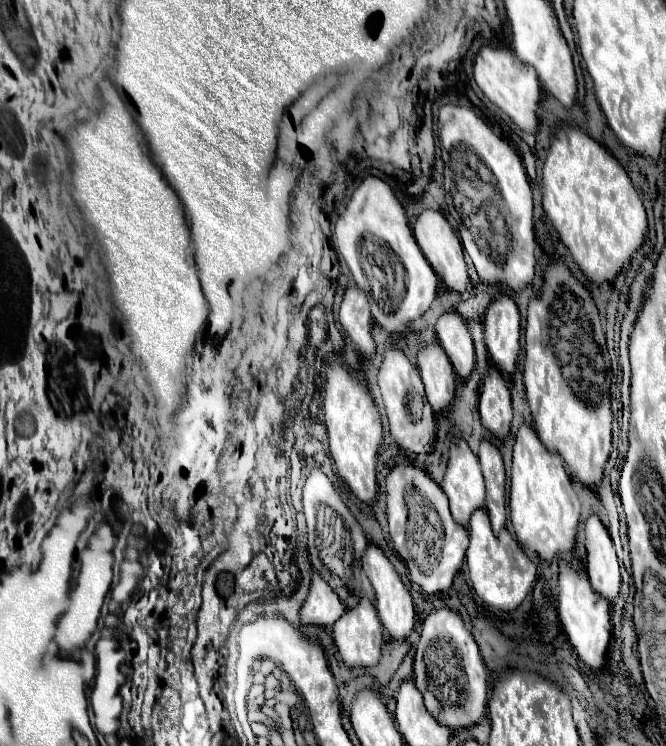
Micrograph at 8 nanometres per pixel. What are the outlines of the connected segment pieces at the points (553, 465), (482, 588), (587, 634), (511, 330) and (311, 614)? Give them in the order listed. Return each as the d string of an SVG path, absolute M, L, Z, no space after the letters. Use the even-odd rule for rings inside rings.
M529 424L519 426L513 444L509 510L513 532L525 550L535 550L545 562L551 562L557 554L573 550L577 538L575 528L581 516L579 498L573 492L571 476L563 466L563 458L549 452Z
M483 508L475 510L475 514L471 516L469 536L471 536L471 544L467 550L467 564L469 564L469 578L473 582L477 596L485 604L497 610L509 612L517 608L533 588L537 576L535 564L527 558L527 554L511 534L503 532L501 538L493 534L487 512Z
M559 560L559 620L563 624L565 634L569 636L573 648L577 650L579 658L591 666L601 668L605 662L605 650L611 640L611 604L601 594L591 590L591 582L587 582L587 574L581 574L573 568L571 562Z
M501 294L487 308L483 318L485 346L491 354L491 360L503 372L513 372L517 354L519 354L519 336L521 336L521 314L517 304L507 294Z
M311 568L311 588L301 608L301 622L331 628L343 612L345 612L345 606L339 600L339 596L323 580L323 576L315 568Z

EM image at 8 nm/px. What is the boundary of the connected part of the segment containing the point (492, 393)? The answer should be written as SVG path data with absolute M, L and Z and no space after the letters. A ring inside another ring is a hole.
M489 366L479 394L479 412L481 424L495 434L497 438L505 438L511 426L511 392L495 366Z

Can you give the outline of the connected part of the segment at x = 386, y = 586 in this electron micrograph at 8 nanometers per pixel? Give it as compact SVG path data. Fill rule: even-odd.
M369 544L365 556L363 556L363 570L369 576L375 594L377 594L377 614L381 618L381 624L385 626L385 630L395 638L395 640L403 640L411 634L413 626L415 626L415 608L413 608L413 598L409 594L409 590L405 588L405 584L401 582L399 574L395 572L393 564L389 562L389 558L383 554L383 550L377 544Z

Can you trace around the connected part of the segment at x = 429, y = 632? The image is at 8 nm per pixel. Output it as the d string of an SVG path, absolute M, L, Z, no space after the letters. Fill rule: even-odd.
M449 608L435 610L431 612L423 626L421 626L421 640L417 644L417 654L415 654L415 686L425 698L425 706L433 718L437 718L441 724L457 730L457 728L467 728L483 720L485 716L485 704L487 704L487 666L481 658L479 646L473 638L473 634L465 628L461 616Z

